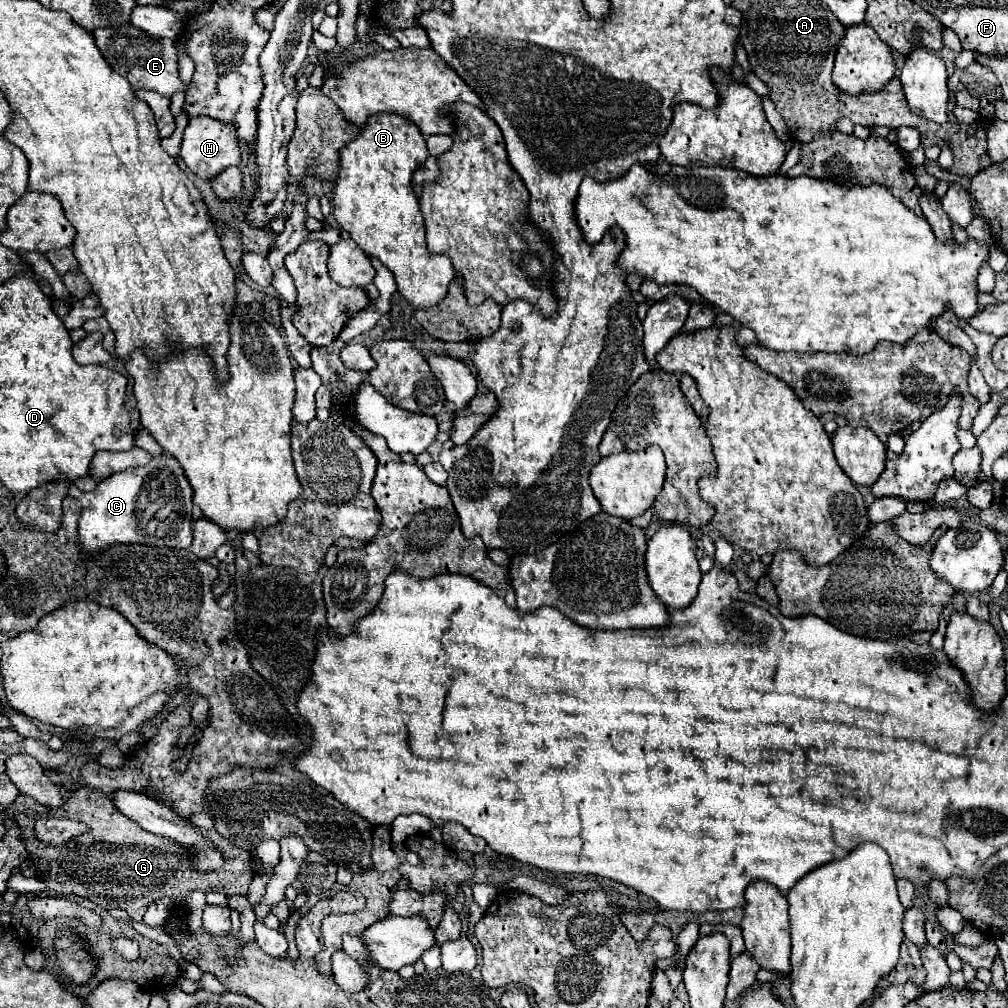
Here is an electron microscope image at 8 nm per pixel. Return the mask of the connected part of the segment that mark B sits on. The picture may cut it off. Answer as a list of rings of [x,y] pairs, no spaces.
[[[393,112],[369,116],[351,144],[339,152],[339,176],[333,184],[333,216],[341,228],[363,248],[377,256],[395,276],[403,298],[415,308],[429,308],[443,300],[453,280],[453,266],[447,256],[431,254],[425,244],[425,224],[419,200],[411,188],[411,176],[429,156],[421,130]]]

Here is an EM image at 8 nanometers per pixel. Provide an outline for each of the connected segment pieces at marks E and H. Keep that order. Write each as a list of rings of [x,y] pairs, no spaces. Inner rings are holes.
[[[129,22],[121,24],[121,26],[113,26],[113,28],[97,28],[97,32],[93,32],[93,38],[95,38],[95,44],[101,50],[105,62],[117,74],[127,78],[133,90],[155,90],[167,98],[181,90],[187,92],[187,88],[179,80],[177,52],[175,52],[173,40],[153,38]]]
[[[209,116],[191,118],[185,128],[185,134],[183,134],[179,156],[197,178],[213,180],[213,176],[221,174],[225,168],[239,166],[239,162],[241,162],[241,148],[239,148],[239,140],[237,140],[237,130],[233,128],[233,124],[223,124],[223,122],[213,120]]]

